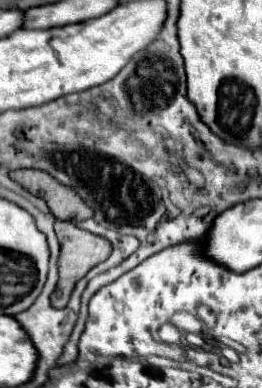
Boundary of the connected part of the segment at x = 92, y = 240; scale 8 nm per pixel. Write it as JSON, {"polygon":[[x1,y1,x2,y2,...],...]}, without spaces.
{"polygon":[[57,222,55,226,57,230,57,238,61,242,61,260,59,260,59,300,57,300,57,290,51,296,51,304,55,308,65,308,69,302,69,296,75,288,75,284,97,264,101,264,103,260,109,258,109,254,113,252,113,244,97,234,91,234,87,230,81,230,79,226,75,226,73,222]]}

